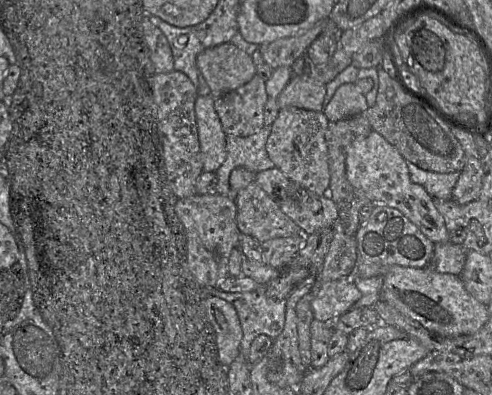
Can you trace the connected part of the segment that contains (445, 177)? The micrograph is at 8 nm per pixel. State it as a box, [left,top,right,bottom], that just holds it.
[406,161,461,201]

